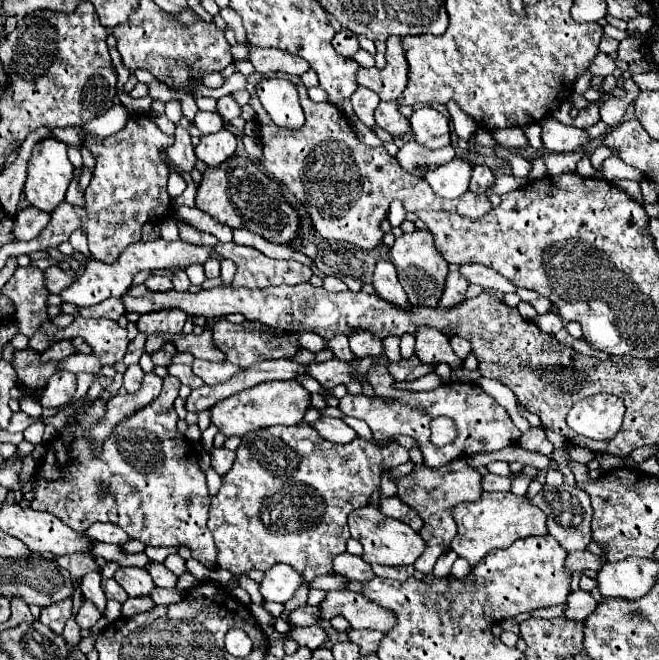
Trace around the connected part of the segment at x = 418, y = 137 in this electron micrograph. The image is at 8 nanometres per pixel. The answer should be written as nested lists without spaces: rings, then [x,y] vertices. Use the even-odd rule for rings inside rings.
[[[430,106],[418,108],[410,116],[410,124],[412,124],[412,140],[414,142],[428,146],[430,150],[444,148],[450,144],[448,120],[434,108],[430,108]]]

